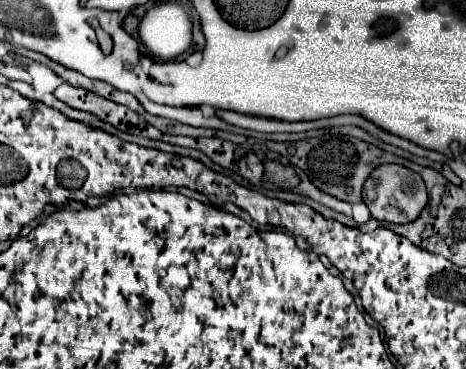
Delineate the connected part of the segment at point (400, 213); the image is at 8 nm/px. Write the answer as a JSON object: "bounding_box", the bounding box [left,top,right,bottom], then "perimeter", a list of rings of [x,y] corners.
{"bounding_box":[364,165,428,223],"perimeter":[[[380,165],[372,171],[372,175],[366,179],[364,189],[364,203],[368,205],[372,217],[376,221],[386,221],[386,223],[410,223],[414,221],[420,211],[428,203],[428,193],[422,177],[402,165]]]}

